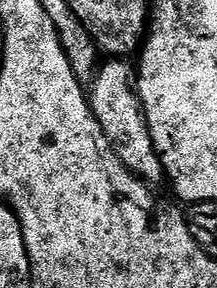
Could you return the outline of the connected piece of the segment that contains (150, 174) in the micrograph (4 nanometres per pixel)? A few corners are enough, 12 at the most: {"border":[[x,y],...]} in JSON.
{"border":[[99,66],[89,92],[112,153],[158,189],[166,170],[138,95],[136,67]]}

